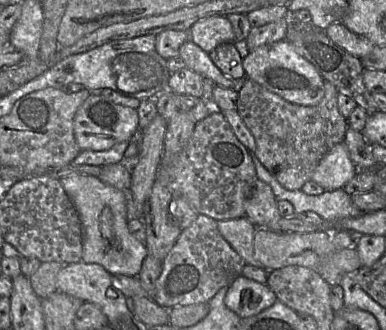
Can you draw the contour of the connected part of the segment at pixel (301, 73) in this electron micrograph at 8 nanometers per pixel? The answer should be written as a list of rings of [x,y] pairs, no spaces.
[[[285,39],[250,50],[248,55],[243,58],[242,63],[245,78],[255,81],[288,102],[303,106],[315,106],[324,96],[325,80],[323,77]]]

